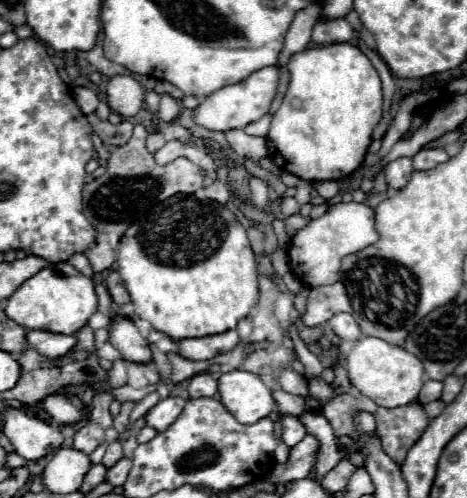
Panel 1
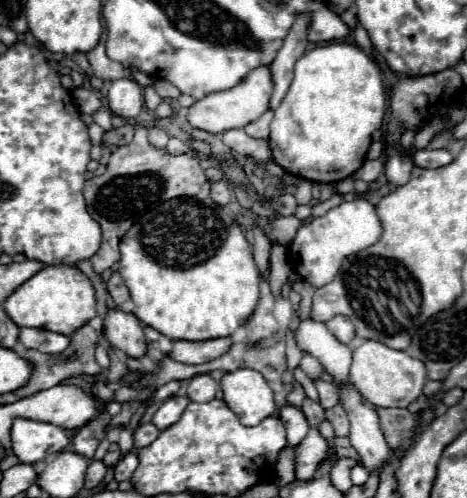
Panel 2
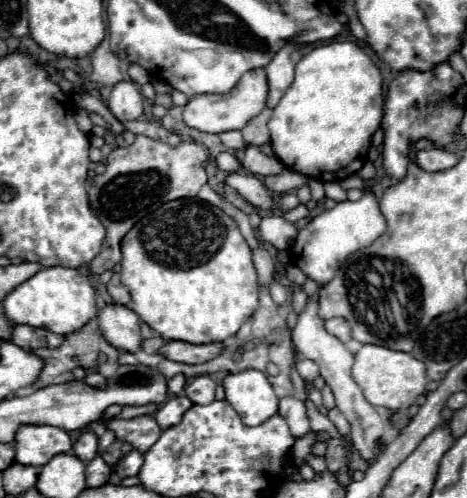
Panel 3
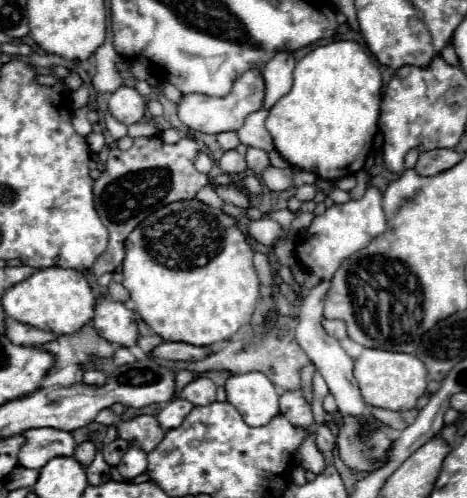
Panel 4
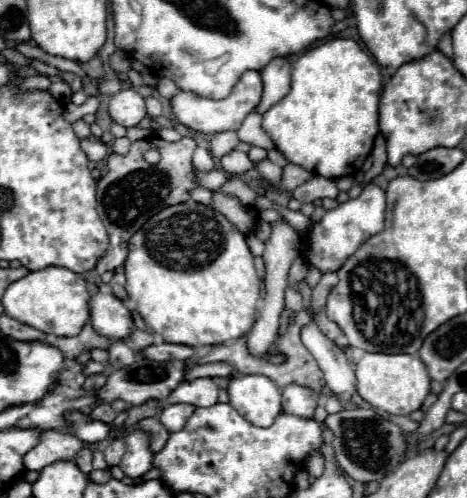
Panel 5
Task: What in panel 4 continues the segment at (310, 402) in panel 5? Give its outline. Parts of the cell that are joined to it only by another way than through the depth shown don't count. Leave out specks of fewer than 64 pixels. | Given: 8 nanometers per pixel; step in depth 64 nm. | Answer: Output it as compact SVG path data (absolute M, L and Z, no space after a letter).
M284 392L280 396L280 414L298 428L310 428L314 424L312 408L300 392Z

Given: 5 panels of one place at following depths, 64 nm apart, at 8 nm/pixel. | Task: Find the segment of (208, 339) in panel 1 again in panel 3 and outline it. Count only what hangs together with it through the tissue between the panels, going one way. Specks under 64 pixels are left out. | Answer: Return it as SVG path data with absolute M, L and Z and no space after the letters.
M168 342L160 354L166 356L168 360L174 362L184 362L184 364L202 364L212 358L216 358L222 352L220 342L212 344L190 344L190 342Z

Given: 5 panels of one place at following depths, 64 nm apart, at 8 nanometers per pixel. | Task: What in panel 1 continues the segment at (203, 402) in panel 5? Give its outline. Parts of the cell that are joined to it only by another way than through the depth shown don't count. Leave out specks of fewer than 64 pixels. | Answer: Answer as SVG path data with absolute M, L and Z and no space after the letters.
M202 372L202 374L196 374L190 378L188 382L188 392L190 392L190 398L204 398L204 396L214 396L216 394L216 380L208 374L208 372Z

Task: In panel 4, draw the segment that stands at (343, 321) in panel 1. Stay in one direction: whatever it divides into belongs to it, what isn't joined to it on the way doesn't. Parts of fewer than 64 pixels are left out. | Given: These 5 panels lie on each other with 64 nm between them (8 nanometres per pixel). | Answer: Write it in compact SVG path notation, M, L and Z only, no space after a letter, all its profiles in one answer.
M322 320L322 326L324 326L324 330L326 330L330 336L334 336L334 338L338 338L338 340L348 338L348 334L346 334L346 324L344 324L342 320L332 320L332 322Z

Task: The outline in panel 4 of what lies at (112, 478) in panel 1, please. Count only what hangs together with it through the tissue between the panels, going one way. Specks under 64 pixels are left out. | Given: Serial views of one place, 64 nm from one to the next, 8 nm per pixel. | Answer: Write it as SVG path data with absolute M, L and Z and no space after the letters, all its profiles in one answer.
M132 444L132 446L128 448L128 452L124 454L122 462L120 462L116 468L118 468L118 472L122 474L124 480L130 480L130 478L142 474L142 472L146 470L146 466L148 466L146 452L142 452L138 446Z

